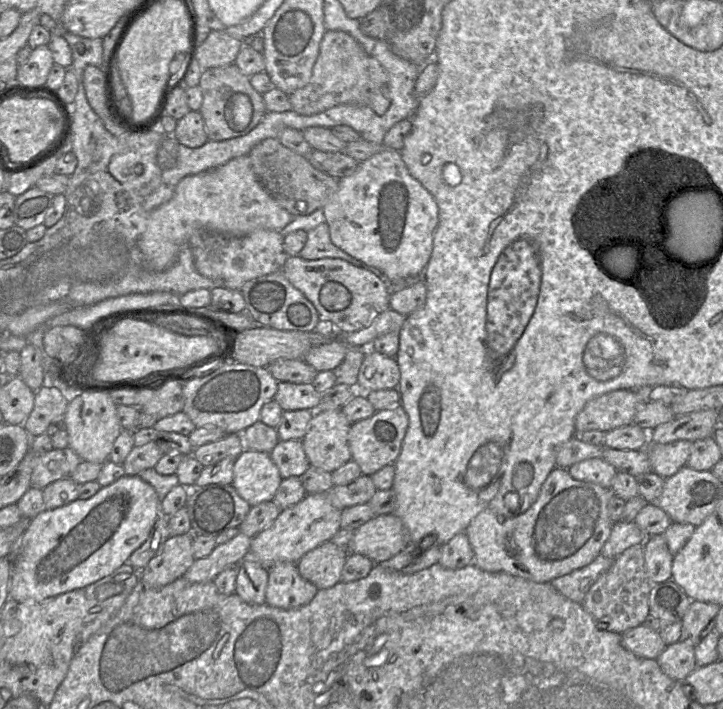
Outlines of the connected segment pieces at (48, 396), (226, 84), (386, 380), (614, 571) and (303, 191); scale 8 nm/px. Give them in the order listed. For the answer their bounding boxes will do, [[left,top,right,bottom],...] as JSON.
[[22,385,67,437],[199,63,267,141],[357,349,400,392],[581,544,652,634],[248,138,340,216]]

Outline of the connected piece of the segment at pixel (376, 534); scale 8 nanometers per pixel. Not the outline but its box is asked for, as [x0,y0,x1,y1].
[349,513,408,564]

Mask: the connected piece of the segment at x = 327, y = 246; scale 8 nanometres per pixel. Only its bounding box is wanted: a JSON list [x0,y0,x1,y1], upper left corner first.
[299,222,383,277]

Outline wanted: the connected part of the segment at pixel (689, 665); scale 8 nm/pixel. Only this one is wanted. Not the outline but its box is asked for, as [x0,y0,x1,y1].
[656,640,697,682]

